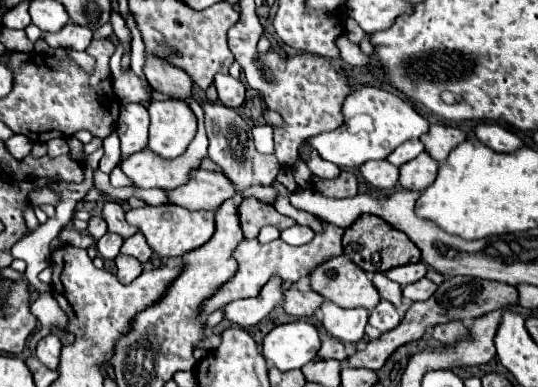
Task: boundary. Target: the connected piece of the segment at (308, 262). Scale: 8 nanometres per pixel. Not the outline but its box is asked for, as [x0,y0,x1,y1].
[204,224,344,314]

